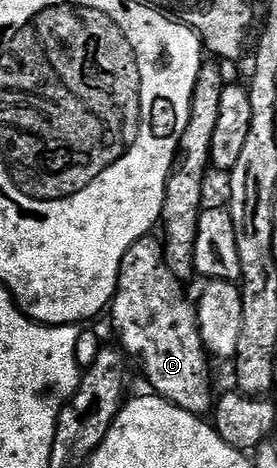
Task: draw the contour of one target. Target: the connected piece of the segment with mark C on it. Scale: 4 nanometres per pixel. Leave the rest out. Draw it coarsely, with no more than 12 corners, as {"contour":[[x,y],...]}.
{"contour":[[161,239],[122,256],[110,303],[159,397],[214,406],[210,355]]}

